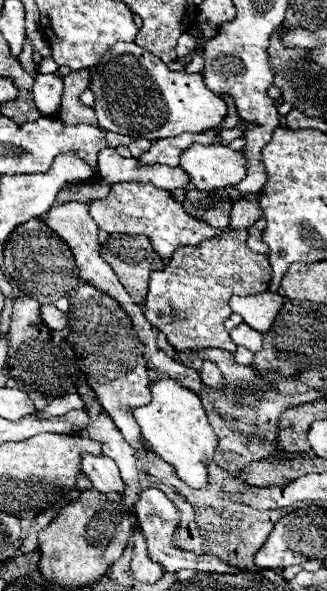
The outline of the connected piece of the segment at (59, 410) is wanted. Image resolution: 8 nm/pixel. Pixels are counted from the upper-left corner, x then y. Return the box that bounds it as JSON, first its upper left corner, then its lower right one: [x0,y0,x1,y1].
[36,394,84,418]

